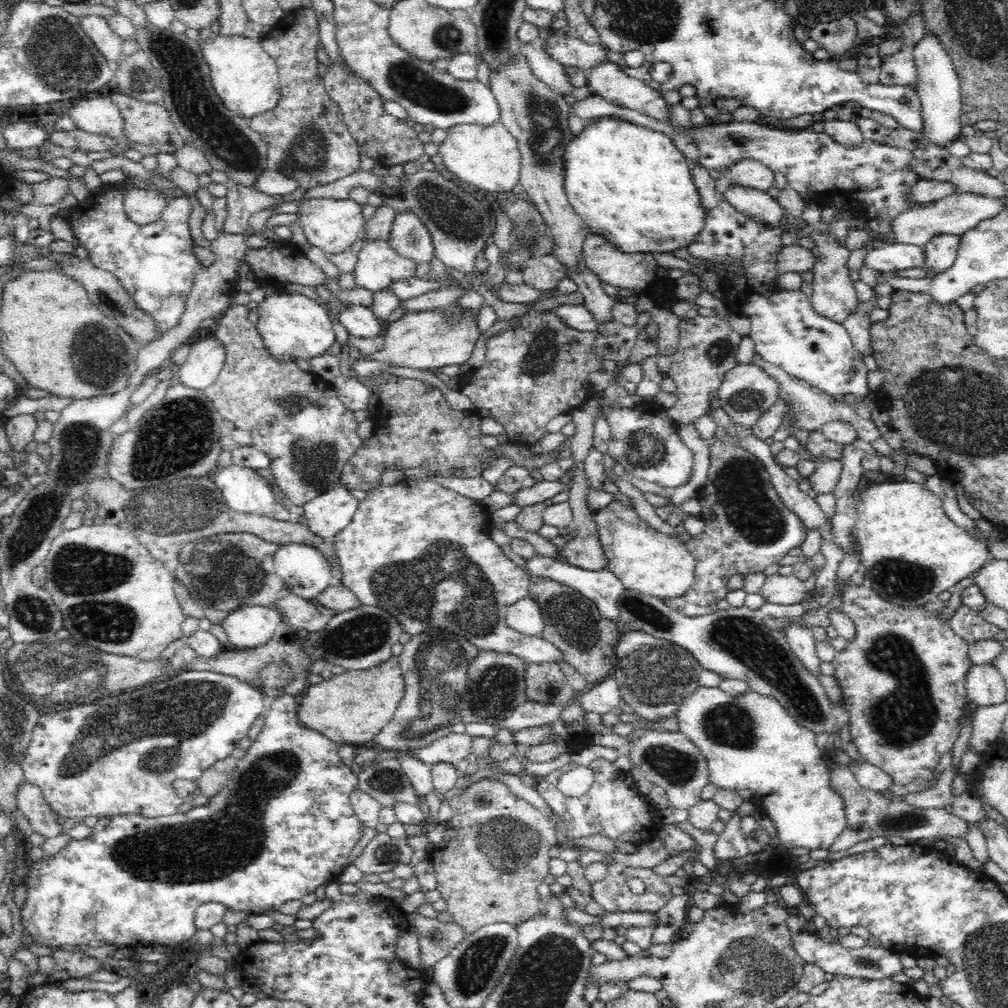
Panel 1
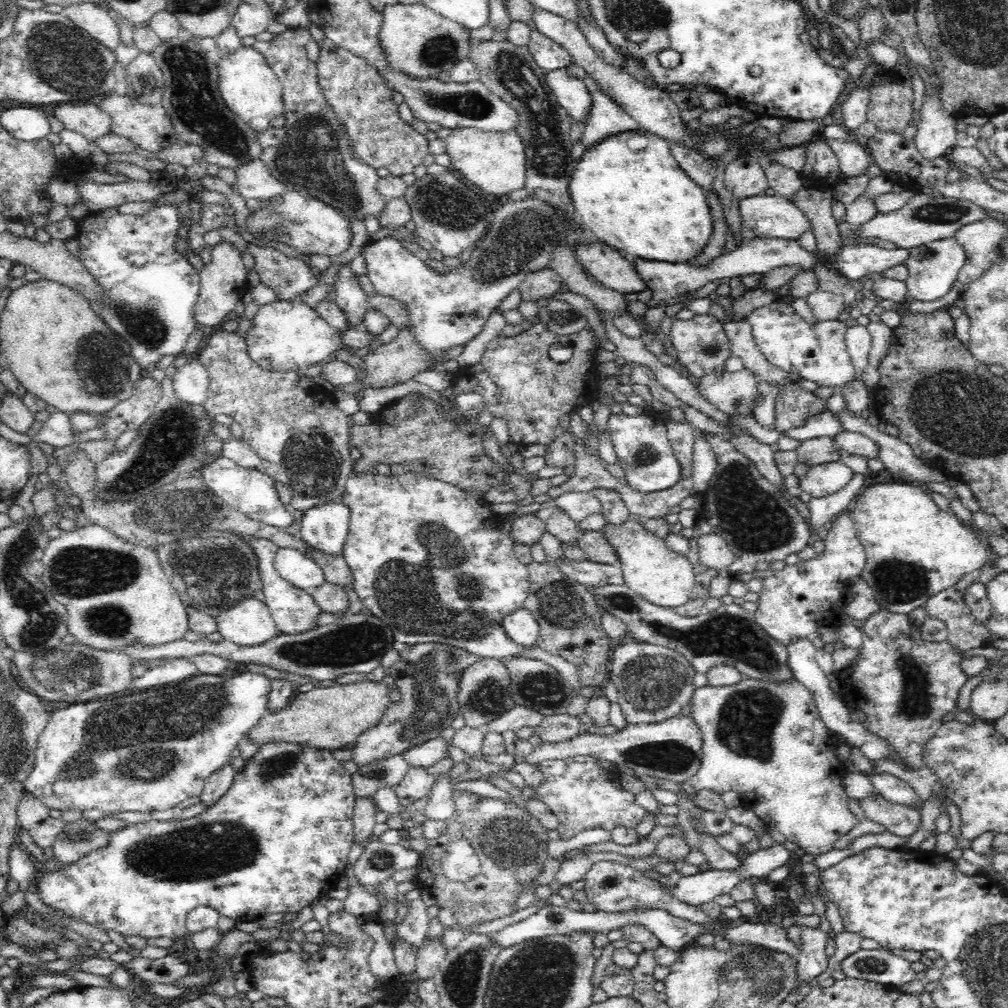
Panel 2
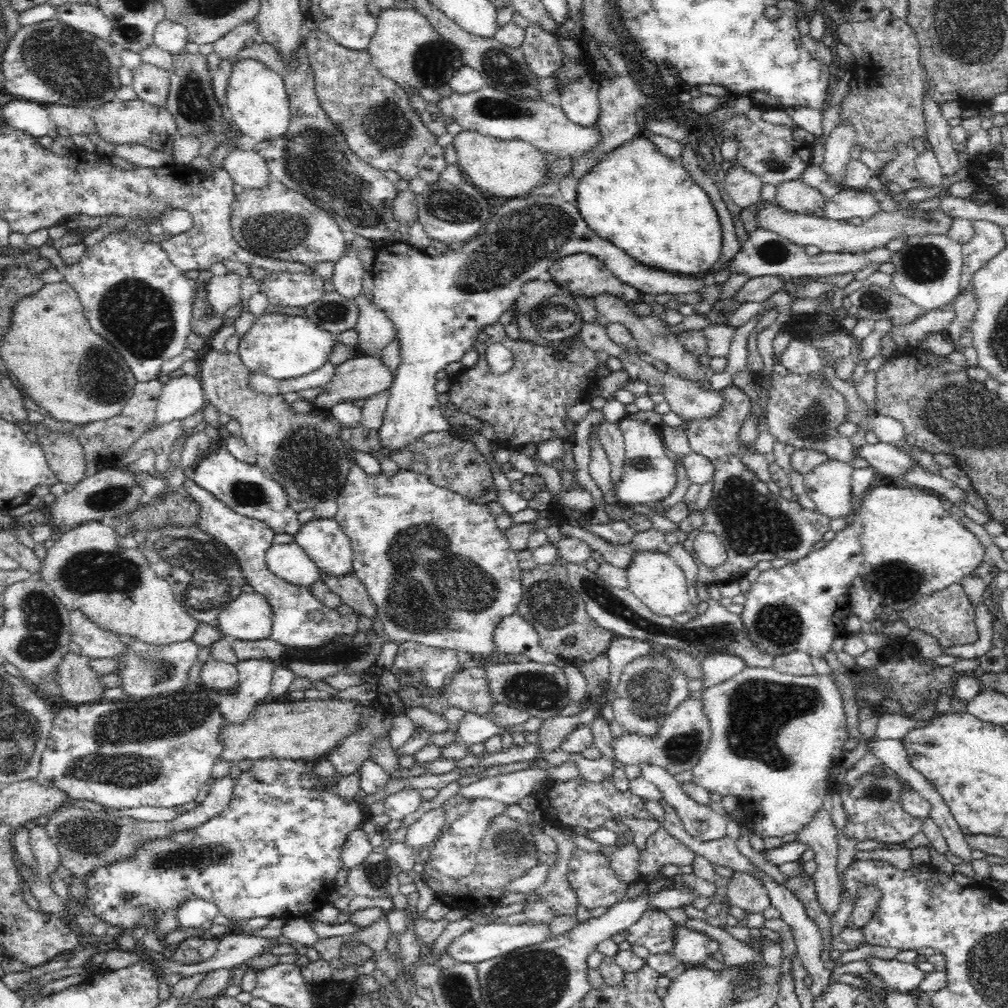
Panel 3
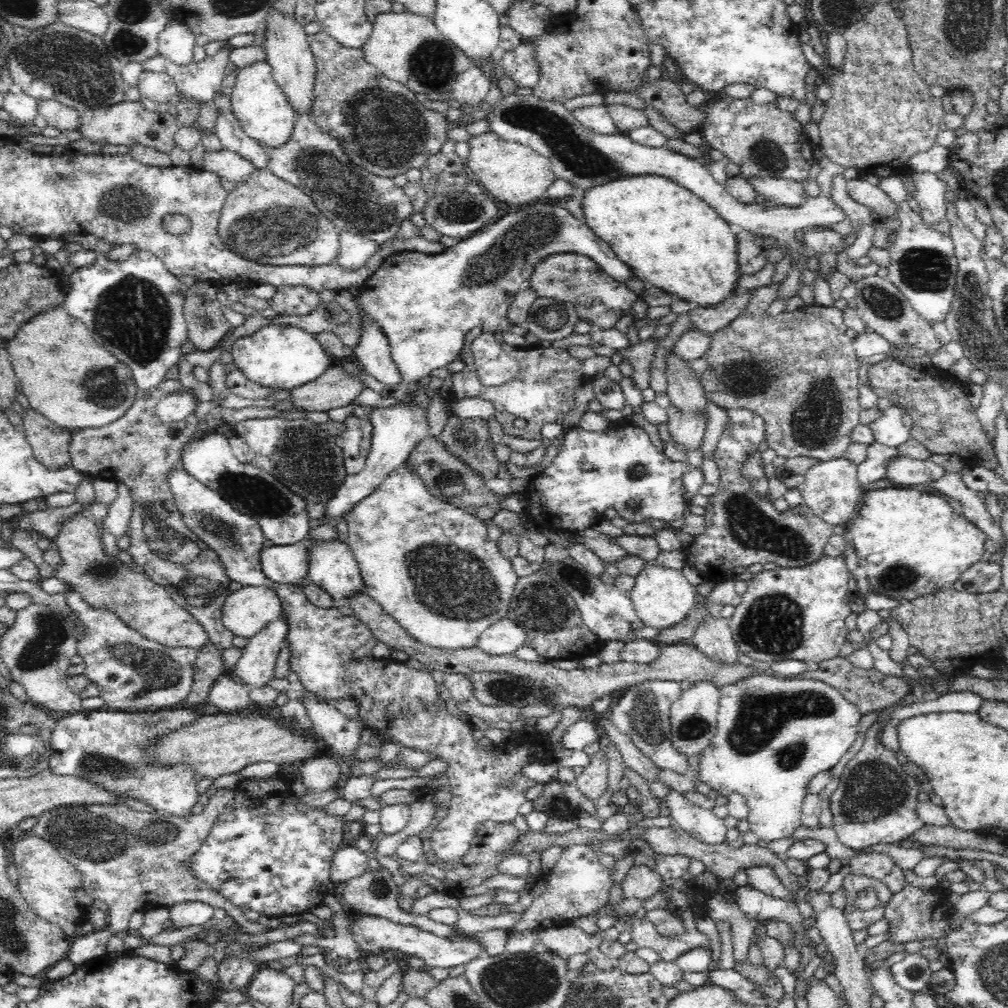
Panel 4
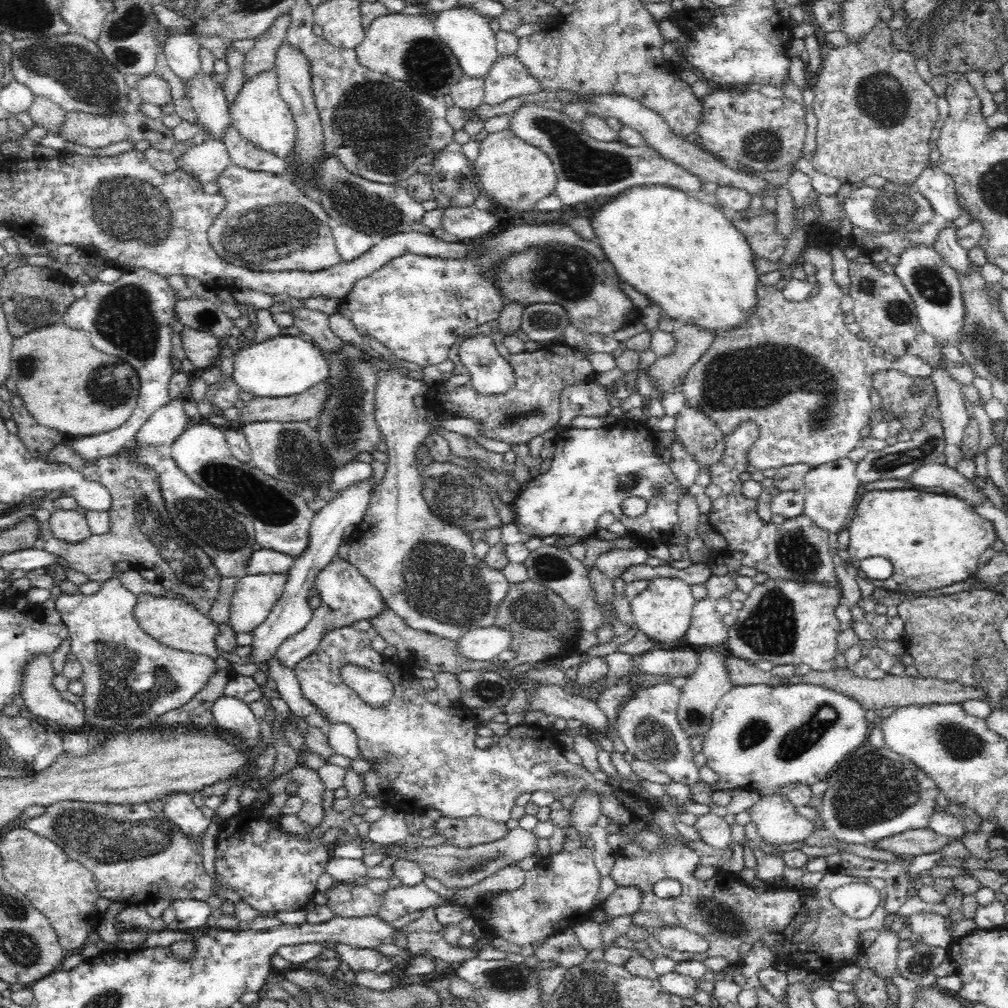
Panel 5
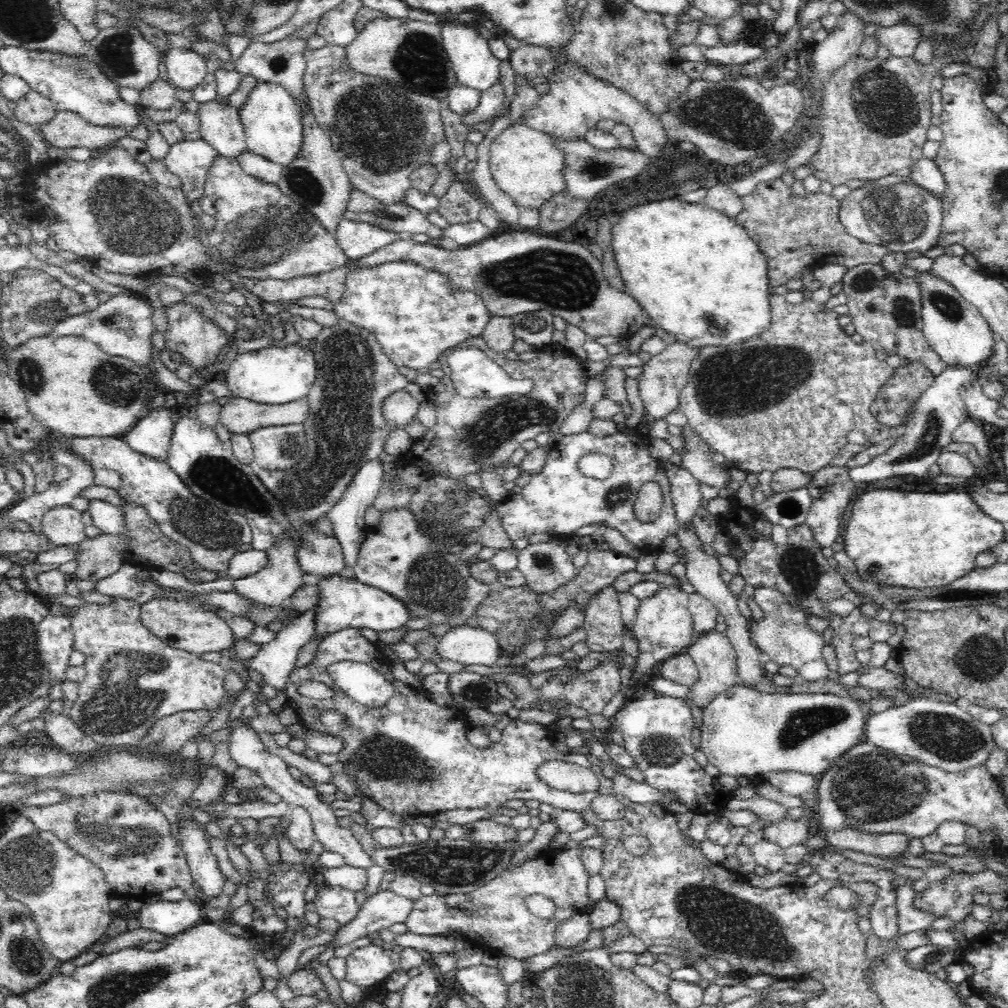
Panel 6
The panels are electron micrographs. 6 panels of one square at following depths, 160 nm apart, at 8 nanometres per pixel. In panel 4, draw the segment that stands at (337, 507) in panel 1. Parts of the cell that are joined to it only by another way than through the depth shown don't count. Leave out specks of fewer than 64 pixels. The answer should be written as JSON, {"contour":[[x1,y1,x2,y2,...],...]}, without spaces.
{"contour":[[339,538,307,545,307,557,308,579,330,594,335,604,348,601,354,593,363,591,358,561,350,547]]}

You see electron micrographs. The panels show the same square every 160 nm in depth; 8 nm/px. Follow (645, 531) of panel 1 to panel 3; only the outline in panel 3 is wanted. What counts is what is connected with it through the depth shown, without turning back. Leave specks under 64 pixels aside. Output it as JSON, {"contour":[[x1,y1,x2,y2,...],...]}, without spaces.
{"contour":[[635,550,627,566,627,579,630,592,638,597,650,612,659,617,676,617,691,609,689,591,684,570,666,553]]}

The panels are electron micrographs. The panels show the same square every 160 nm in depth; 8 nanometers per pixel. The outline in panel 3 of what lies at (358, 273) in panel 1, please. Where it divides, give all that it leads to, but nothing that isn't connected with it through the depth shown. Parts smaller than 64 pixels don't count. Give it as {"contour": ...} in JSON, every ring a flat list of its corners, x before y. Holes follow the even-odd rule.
{"contour":[[528,193,523,197,516,197,513,199,508,199,504,202,497,210,494,217,490,219,488,224,485,224,485,227,481,232,478,233,476,238,470,240,468,243,463,244,462,250,460,251,448,251,442,256,432,258,426,256,426,253,420,254,418,249,411,246,410,244,401,242,392,242,386,243,382,246,380,250,377,250,369,258,369,268,368,273,370,274,370,282,372,286,372,302,378,310,386,314,386,317,394,324,395,335,398,337,399,341,399,355,401,357,400,364,395,370,395,378,393,381,393,386,390,390,390,399,387,403,387,409,383,416,383,423,378,428,378,442,382,445,382,453,384,456,388,456,393,452,394,449,404,448,404,446,410,444,412,441,415,441,417,438,428,436,432,433,432,430,450,430,450,423,442,416,442,408,438,401,438,392,435,390,435,384,438,381,436,374,440,370,444,369,450,362,458,362,466,352,473,348,473,343,478,339,478,336,482,333,482,330,485,330,488,326,492,326,495,323,498,323,500,319,500,314,508,311,510,304,515,302,521,296,522,286,526,282,534,281,544,277,548,270,554,265,554,262,557,262,559,259,570,257,572,254,590,254,595,258,598,258,604,266,607,267,607,270,610,270,610,273,620,282,624,282,628,286,632,286,634,289,637,289,642,294,649,295,658,295,658,294,668,294,670,296,676,294,688,294,691,292,698,293,702,288,707,286,707,278,684,278,679,277,679,274,670,274,664,273,662,270,651,269,651,266,642,265,640,262,634,261,634,258,627,256,618,246,612,245,609,241,606,241,605,238,599,237,589,226,588,223,583,219,583,216,580,214,578,207,575,202,567,202,565,199,557,196,546,196,546,195,536,195],[763,228,749,232,748,239,742,246,740,252,734,254,734,258,728,264,728,272,732,274,746,274,750,278,780,276,784,278,792,277,818,277,829,275,840,275,856,272,867,266,880,266,891,263,892,254,886,246,873,248,873,250,860,252,858,254,828,254,822,252,818,256,808,256,805,248,788,241,780,234,772,230]]}

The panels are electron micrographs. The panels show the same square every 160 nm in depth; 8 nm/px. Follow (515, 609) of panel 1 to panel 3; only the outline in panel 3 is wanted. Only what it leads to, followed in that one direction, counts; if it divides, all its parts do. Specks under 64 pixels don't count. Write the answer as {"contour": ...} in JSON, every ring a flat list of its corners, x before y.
{"contour":[[518,613,504,617,494,630,494,648,496,653,525,654,532,661,562,665,561,658,555,658,540,648,539,631]]}

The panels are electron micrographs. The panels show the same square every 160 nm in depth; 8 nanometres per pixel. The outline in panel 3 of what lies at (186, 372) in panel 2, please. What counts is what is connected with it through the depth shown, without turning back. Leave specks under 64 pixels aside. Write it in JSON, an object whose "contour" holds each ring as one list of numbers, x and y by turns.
{"contour":[[182,375,166,382,155,414,156,423,163,425,183,419,204,408,205,395,197,376]]}

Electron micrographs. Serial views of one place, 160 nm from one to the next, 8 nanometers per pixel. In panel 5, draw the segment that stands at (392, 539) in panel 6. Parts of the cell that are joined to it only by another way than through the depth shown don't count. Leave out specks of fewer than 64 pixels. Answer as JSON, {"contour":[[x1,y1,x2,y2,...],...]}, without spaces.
{"contour":[[382,369,381,375,382,382,378,382,375,394,375,421,386,440,389,460,384,477,375,488,361,522,354,527,355,531,347,540,348,561,379,590,387,608,404,619,410,628,448,640,458,640,468,630,494,626,496,610,511,584,501,570,488,567,482,557,474,554,471,534,442,521,422,495,422,466,416,461,416,450,431,432,423,410,414,406,413,400,416,395,425,395,431,387,426,386,423,380,403,378,397,369]]}

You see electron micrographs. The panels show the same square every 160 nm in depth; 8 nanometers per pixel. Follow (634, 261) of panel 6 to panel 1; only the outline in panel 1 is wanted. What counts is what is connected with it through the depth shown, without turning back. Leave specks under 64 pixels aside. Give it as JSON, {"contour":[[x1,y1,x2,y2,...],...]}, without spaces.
{"contour":[[610,116,598,118,593,120,590,124,585,125,582,132,579,135,574,135,570,142,565,146,565,181,564,188,566,196,573,206,575,212,587,222,590,227,590,232,599,234,606,238,606,241,610,242,611,245,616,246,618,250,625,254,658,254,658,253,672,253,675,250,681,249,682,247,688,247,694,239,697,239,699,232,705,225,706,211,702,206,697,186,688,165,688,158,678,150,674,141,670,139,664,133,656,132,650,128,644,128,637,124,628,122,626,120,618,121,616,119,610,119]]}

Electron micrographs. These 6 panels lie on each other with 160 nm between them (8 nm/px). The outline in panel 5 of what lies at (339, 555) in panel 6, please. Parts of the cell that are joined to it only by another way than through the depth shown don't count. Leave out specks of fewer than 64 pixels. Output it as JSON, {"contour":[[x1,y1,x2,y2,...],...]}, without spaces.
{"contour":[[206,421,197,425,186,426,186,430,178,435,171,446,171,456,176,461,178,468,186,473,190,480,202,487,208,494,218,498,218,500,230,505,236,512,249,516,255,527,256,542,262,549,270,549,279,553,290,555,290,557,300,557,309,545,310,528,314,510,311,510,306,503,304,496,292,493,284,483,268,476,264,471,252,466,250,463,240,462,234,458,230,445,224,436,224,428,214,426]]}

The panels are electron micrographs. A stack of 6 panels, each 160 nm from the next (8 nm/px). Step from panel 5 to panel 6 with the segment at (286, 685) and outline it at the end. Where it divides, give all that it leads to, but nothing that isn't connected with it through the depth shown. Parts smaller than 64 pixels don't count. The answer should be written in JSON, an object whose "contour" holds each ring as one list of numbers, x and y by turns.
{"contour":[[319,603,299,615,292,624,280,632,268,644,261,645,252,660,246,660,248,668,263,676,263,684,285,692,285,688,294,670,300,648,315,636,314,615]]}

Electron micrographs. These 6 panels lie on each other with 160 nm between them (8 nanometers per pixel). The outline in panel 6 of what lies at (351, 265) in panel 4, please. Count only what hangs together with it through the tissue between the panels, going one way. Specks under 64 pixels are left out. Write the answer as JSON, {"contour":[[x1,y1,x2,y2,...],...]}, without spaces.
{"contour":[[343,218,336,227,336,241,348,259,358,260,382,247,390,246,398,239,412,239,413,242,426,244,430,237,415,236,414,234,398,234,382,230,380,226,372,226,368,222,358,222,357,219]]}

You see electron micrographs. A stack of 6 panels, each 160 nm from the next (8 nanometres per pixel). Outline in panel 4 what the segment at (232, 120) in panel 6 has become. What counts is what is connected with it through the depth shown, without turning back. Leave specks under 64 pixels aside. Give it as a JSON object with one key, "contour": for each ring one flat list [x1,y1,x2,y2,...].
{"contour":[[225,45,214,56,207,56,202,62,192,61,180,66,168,58,156,54,142,64,144,70,168,73,175,80,180,93,200,104,210,105,219,90,226,69,230,69,230,54,234,47]]}

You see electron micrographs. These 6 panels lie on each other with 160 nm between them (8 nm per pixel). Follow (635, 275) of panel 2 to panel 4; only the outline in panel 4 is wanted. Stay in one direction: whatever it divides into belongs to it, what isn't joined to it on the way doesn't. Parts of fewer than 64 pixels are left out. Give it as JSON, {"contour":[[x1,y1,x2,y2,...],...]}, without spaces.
{"contour":[[552,254,543,259,535,268,531,278,523,284,522,290,531,288,539,298,552,298,560,302,574,304,580,320,604,330,614,328,615,324,639,299,625,283,618,282,602,271,592,258,584,254]]}

